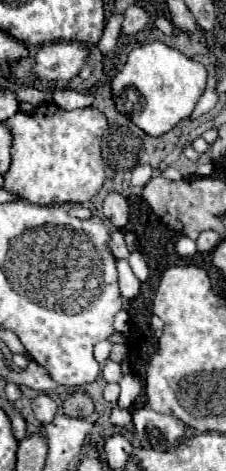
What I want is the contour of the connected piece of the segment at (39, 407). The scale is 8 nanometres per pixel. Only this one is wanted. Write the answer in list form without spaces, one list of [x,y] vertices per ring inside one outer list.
[[[41,393],[39,397],[33,399],[33,413],[35,413],[35,417],[37,417],[43,425],[47,425],[47,423],[53,421],[57,409],[59,409],[57,403],[55,403],[49,395],[45,395],[45,393]]]

